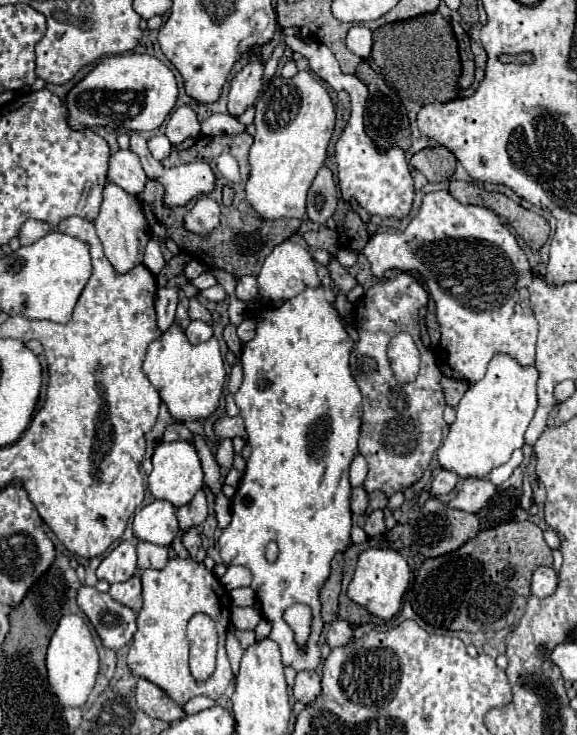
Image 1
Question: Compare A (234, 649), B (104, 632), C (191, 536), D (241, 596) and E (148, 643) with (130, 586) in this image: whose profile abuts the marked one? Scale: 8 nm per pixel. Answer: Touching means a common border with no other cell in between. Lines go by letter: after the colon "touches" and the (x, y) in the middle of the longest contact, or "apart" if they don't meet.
A: apart
B: touches (121, 603)
C: apart
D: apart
E: touches (141, 592)

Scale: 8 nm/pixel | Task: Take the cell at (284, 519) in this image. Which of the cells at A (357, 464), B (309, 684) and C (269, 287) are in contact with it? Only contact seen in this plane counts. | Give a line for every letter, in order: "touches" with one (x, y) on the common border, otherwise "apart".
A: touches (348, 472)
B: touches (305, 669)
C: touches (302, 291)

